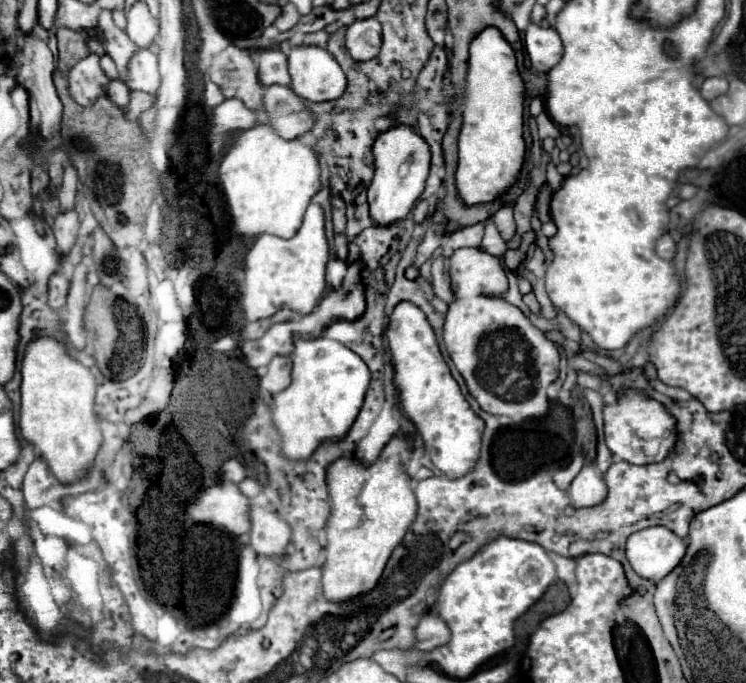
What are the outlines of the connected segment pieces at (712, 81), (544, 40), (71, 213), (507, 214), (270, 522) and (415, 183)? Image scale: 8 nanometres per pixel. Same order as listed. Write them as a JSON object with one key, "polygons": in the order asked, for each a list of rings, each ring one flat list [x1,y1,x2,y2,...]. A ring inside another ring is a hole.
{"polygons":[[[706,78,706,82,700,88,700,94,706,100,714,100,714,96,724,94,726,88,728,88,728,80,726,78]],[[528,24,524,46,536,72,548,72,562,58,562,40,554,28]],[[68,210,68,212,60,212,54,220,54,236,58,242,58,250,62,254,68,254,68,250,74,246,76,236,78,236,78,228,80,228,80,220,78,220,78,212,76,210]],[[504,206,494,214,494,224,496,224,500,236,504,238,504,242,510,242,516,236,516,222,514,222,510,206]],[[260,506,250,508,250,544,258,556,284,556,290,544,290,526,276,514]],[[398,124,378,134,372,146,372,154,374,154,376,170,374,170,372,184,368,188,368,204,370,204,370,214,374,222,386,226,400,218,406,218,406,214,418,202,428,178,428,170,430,170,430,146,420,136,416,126],[400,164,410,164,410,172,406,176,398,176]]]}

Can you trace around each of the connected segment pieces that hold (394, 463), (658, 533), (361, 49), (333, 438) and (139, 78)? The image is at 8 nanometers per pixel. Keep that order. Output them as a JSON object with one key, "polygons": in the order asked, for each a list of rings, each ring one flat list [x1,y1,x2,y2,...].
{"polygons":[[[392,438,372,466,364,468,352,456,344,456,334,464,330,464,328,492,332,498,332,514,328,518,326,564,322,566,322,588,324,588,324,598,328,602,336,602,336,604,350,602,352,598,374,590,392,550,402,542,406,528,414,522,416,498,412,492,410,476,406,474,406,464,410,456,412,456,410,452,396,452,396,438]],[[654,526,634,532,626,542,626,556,642,578,660,582,684,558,686,544,672,530]],[[376,18,356,20,346,28,346,48,358,62,372,60,380,52,382,26]],[[320,336,318,340,294,340,292,364,292,384,274,396,272,422,280,434,282,456,288,460,308,460,322,442,340,442,346,438,364,404,364,394,370,384,370,370,356,352,346,348,342,342,330,340,326,336]],[[138,48,128,64,128,80,126,86,130,90,142,90,148,94,156,94,160,86,158,72,158,56,150,48]]]}

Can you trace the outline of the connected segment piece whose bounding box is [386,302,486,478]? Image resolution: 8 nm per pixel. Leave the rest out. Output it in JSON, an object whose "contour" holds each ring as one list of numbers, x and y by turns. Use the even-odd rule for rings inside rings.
{"contour":[[410,302,398,304,390,316,386,338,390,356,394,356,392,366,398,400,404,414,418,428,430,460,446,478,462,478,470,474,480,458,480,444,486,424,470,408,458,382,452,378,424,312]]}

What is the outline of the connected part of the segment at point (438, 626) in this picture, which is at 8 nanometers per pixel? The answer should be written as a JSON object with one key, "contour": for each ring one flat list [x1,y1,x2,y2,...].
{"contour":[[428,612,418,628,416,628,416,644,414,648,418,650,434,650,442,644,446,644,446,640,450,640,450,630,446,628,446,624,434,614,434,612]]}

